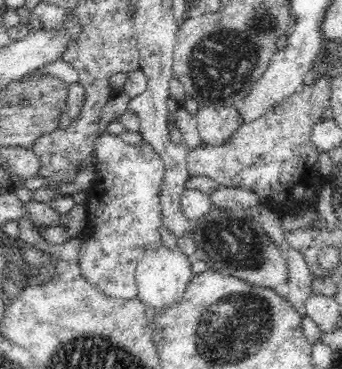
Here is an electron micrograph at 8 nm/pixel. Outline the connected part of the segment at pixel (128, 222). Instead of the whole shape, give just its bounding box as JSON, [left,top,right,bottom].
[75,132,164,299]

